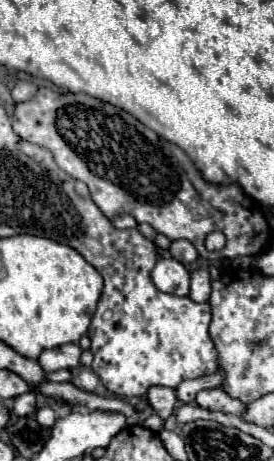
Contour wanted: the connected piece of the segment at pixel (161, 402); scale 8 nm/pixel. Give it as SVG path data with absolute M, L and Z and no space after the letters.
M153 386L147 392L147 402L151 404L151 408L155 410L157 416L161 418L169 418L175 404L177 404L177 392L173 388L163 388L163 386Z

